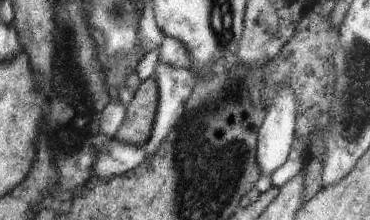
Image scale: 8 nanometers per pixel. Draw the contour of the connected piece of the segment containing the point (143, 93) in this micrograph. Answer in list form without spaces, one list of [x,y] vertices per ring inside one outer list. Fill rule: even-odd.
[[[150,77],[141,82],[134,97],[127,104],[124,120],[113,139],[142,148],[152,132],[156,110],[158,110],[158,84],[156,79]]]

